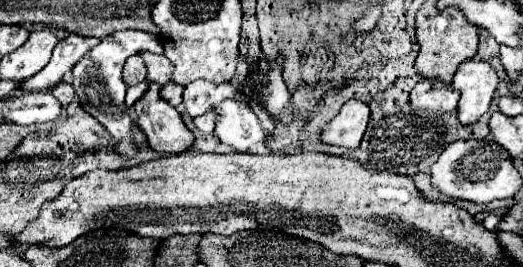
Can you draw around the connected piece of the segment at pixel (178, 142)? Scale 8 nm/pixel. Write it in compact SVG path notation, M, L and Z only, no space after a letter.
M149 82L147 94L139 98L133 108L137 112L137 126L145 132L149 146L163 154L179 154L193 144L193 134L187 130L181 114L159 98L159 86Z

